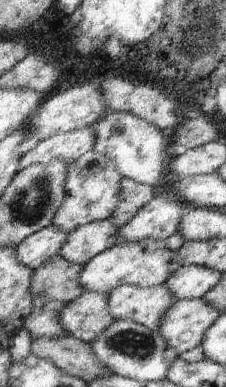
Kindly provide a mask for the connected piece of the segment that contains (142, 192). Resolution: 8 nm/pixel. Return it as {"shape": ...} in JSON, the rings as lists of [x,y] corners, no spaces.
{"shape":[[[129,178],[120,181],[120,200],[109,220],[119,229],[129,223],[133,216],[155,196],[154,187],[137,183]]]}

